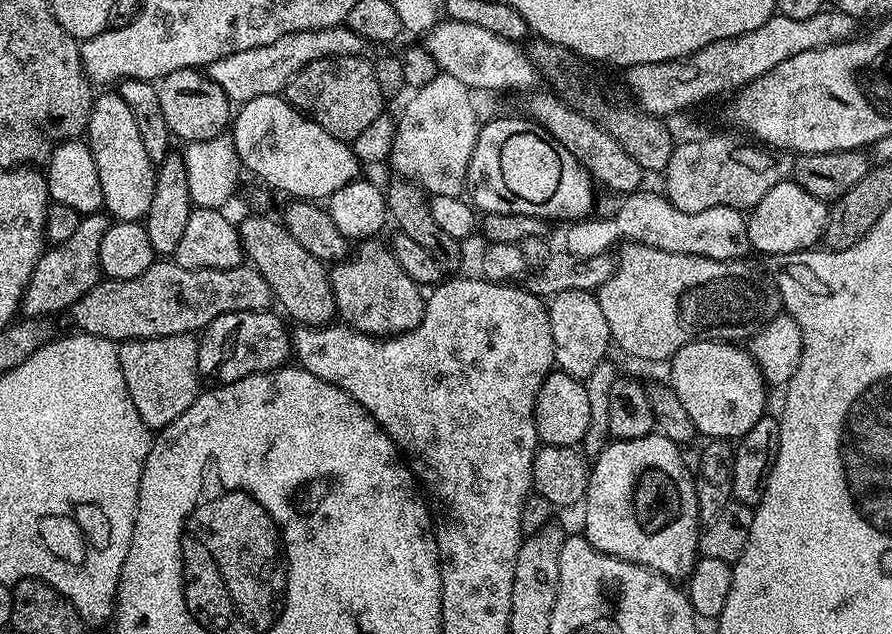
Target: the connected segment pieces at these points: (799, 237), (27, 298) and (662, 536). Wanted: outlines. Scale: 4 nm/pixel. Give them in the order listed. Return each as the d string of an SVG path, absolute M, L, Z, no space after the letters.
M789 178L778 182L778 186L769 190L766 198L762 198L762 202L747 213L748 243L755 251L757 248L773 258L815 249L824 239L828 209L825 201L814 198L814 194L806 194L806 190L802 190L795 180Z
M103 211L91 212L81 219L78 230L74 230L73 236L66 238L66 242L53 244L40 253L20 303L25 317L52 318L55 312L67 313L98 283L102 276L100 247L109 223L109 217Z
M659 434L634 438L613 439L591 461L588 474L588 494L582 501L584 508L584 539L599 552L629 560L661 572L673 582L683 581L692 573L698 559L702 525L698 514L696 481L684 465L681 445Z

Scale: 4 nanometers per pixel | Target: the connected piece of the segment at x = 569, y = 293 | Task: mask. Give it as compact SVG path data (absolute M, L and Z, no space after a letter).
M566 290L547 301L550 334L554 338L555 367L579 380L587 380L598 365L605 363L604 356L612 344L610 326L602 315L602 306L595 294L586 290Z

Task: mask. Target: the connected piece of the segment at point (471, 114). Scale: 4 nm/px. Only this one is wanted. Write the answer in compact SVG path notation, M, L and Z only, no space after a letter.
M437 74L411 95L396 120L390 165L401 177L415 180L425 193L463 197L470 158L481 126L481 121L476 120L476 108L472 105L473 93L458 82L458 78Z

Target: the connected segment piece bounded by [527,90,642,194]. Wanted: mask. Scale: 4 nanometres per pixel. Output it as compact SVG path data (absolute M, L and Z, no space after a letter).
M533 91L527 97L529 98L527 115L541 124L552 139L566 146L566 150L574 154L574 158L587 170L597 185L605 184L610 191L620 192L619 194L631 194L641 187L642 169L638 166L638 162L634 162L634 158L630 158L630 154L622 150L620 143L605 128L594 123L590 117L585 116L571 103L565 102L559 95L540 91Z

